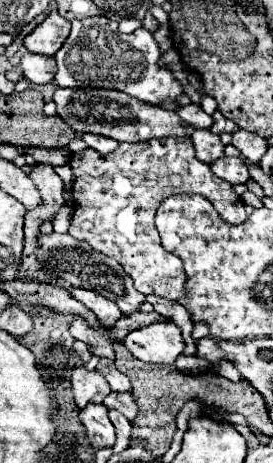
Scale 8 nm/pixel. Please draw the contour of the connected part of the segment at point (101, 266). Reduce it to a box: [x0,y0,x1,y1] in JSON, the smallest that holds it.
[37,233,145,315]

